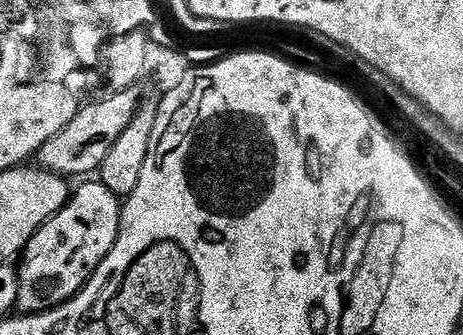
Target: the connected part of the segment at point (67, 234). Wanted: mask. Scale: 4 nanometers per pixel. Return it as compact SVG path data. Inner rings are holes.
M101 182L86 184L71 195L66 206L26 244L26 250L17 265L17 311L22 314L51 312L82 291L90 275L114 249L118 227L122 221L122 204Z

